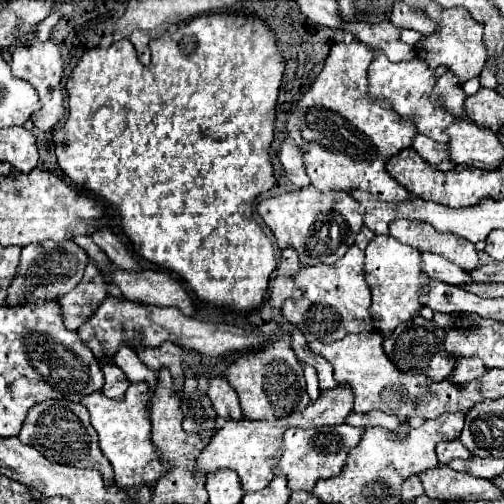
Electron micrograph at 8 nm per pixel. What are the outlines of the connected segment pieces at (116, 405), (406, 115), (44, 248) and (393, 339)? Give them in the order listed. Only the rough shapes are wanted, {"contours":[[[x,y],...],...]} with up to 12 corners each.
{"contours":[[[148,385],[82,399],[120,489],[156,483]],[[370,47],[368,97],[386,99],[418,135],[446,143],[458,121],[430,97],[434,71]],[[74,241],[22,247],[8,307],[58,301],[90,263]],[[416,315],[384,341],[400,371],[446,379],[444,329]]]}

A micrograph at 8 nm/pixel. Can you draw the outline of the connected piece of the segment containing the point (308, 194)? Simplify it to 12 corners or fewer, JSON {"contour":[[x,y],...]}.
{"contour":[[312,185],[256,211],[302,265],[336,263],[364,207]]}

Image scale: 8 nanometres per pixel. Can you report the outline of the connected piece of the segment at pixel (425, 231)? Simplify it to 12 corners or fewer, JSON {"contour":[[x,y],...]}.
{"contour":[[410,219],[390,235],[414,249],[438,253],[466,273],[478,267],[474,245]]}

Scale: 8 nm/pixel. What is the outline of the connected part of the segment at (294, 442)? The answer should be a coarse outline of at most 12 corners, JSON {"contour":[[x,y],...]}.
{"contour":[[288,429],[274,473],[292,491],[338,475],[364,429]]}

